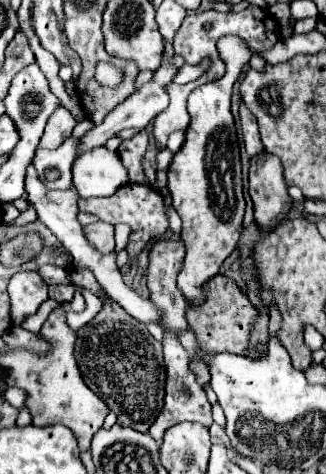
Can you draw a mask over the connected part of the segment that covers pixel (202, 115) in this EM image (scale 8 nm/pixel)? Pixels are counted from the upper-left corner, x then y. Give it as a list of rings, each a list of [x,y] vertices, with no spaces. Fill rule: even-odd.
[[[222,37],[218,55],[226,65],[226,75],[218,81],[202,85],[188,97],[188,113],[192,117],[182,149],[168,167],[168,191],[172,205],[182,219],[182,241],[186,243],[184,267],[178,273],[178,287],[190,307],[204,303],[204,285],[218,275],[224,259],[236,249],[242,233],[244,195],[242,195],[242,163],[232,117],[232,87],[248,65],[252,49],[242,37]]]

